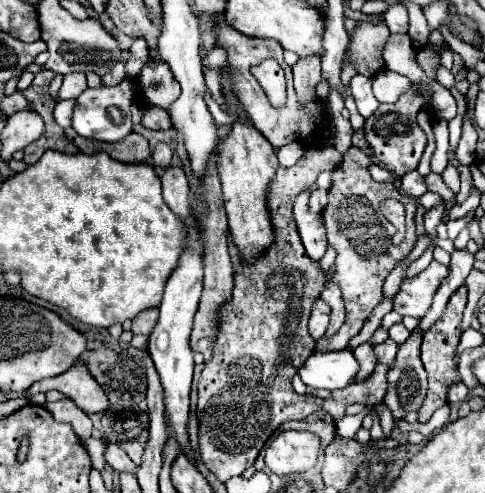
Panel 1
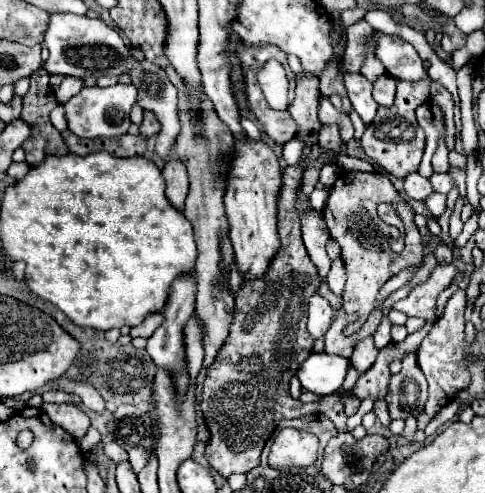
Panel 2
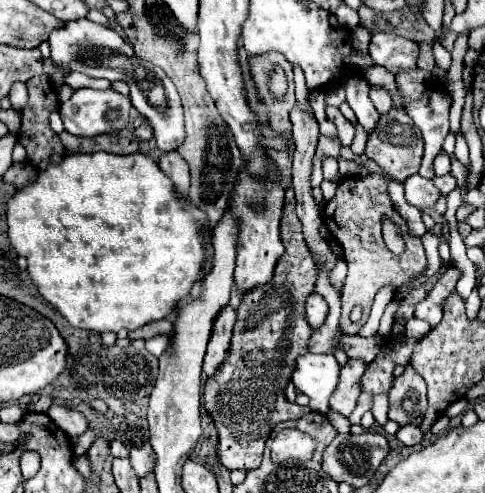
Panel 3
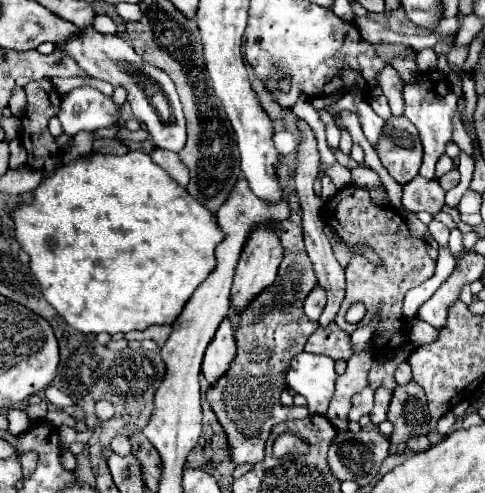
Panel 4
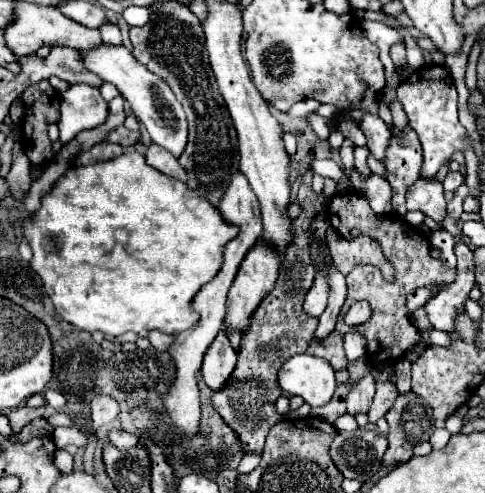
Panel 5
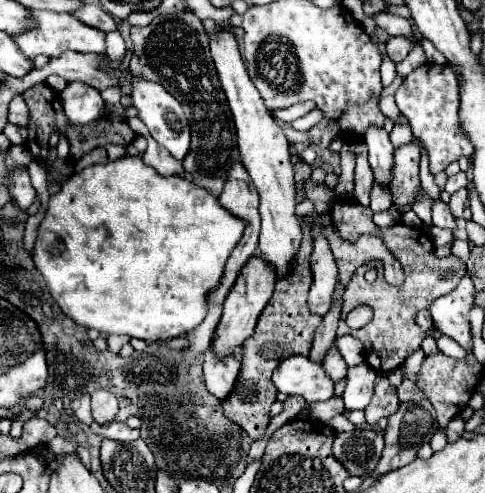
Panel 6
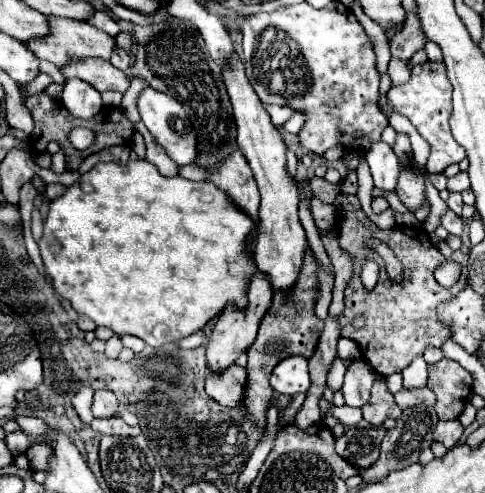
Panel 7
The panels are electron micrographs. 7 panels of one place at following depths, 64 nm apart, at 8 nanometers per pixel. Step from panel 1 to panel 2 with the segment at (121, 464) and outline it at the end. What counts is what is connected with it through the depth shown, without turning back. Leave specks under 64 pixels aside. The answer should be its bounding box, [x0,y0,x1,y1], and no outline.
[104,442,128,464]

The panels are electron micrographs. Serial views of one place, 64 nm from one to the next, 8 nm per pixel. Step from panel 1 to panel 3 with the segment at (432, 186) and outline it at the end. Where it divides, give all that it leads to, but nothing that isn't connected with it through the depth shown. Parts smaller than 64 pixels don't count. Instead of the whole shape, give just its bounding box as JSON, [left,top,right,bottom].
[432,174,456,196]

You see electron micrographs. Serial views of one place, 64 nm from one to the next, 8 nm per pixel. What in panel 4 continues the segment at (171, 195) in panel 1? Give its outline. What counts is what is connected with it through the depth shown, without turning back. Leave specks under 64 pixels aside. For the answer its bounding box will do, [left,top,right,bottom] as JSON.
[152,150,190,186]

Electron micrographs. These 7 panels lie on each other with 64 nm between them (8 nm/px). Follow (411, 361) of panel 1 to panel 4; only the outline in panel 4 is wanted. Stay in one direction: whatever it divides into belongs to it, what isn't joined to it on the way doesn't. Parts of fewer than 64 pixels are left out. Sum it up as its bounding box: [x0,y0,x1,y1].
[388,380,428,452]

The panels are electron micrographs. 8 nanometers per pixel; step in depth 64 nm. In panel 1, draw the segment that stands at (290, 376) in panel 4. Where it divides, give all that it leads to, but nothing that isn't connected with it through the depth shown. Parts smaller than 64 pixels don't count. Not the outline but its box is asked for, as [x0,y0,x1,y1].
[298,348,360,390]

